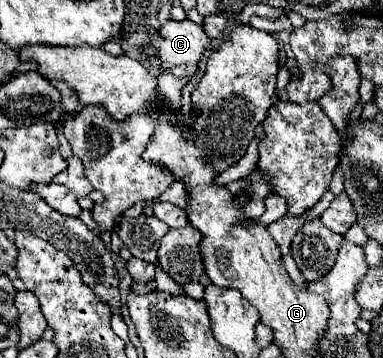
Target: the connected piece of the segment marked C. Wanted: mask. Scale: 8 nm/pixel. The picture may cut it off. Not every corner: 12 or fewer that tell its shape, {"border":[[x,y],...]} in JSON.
{"border":[[192,20],[166,22],[152,44],[174,76],[192,76],[212,40]]}

